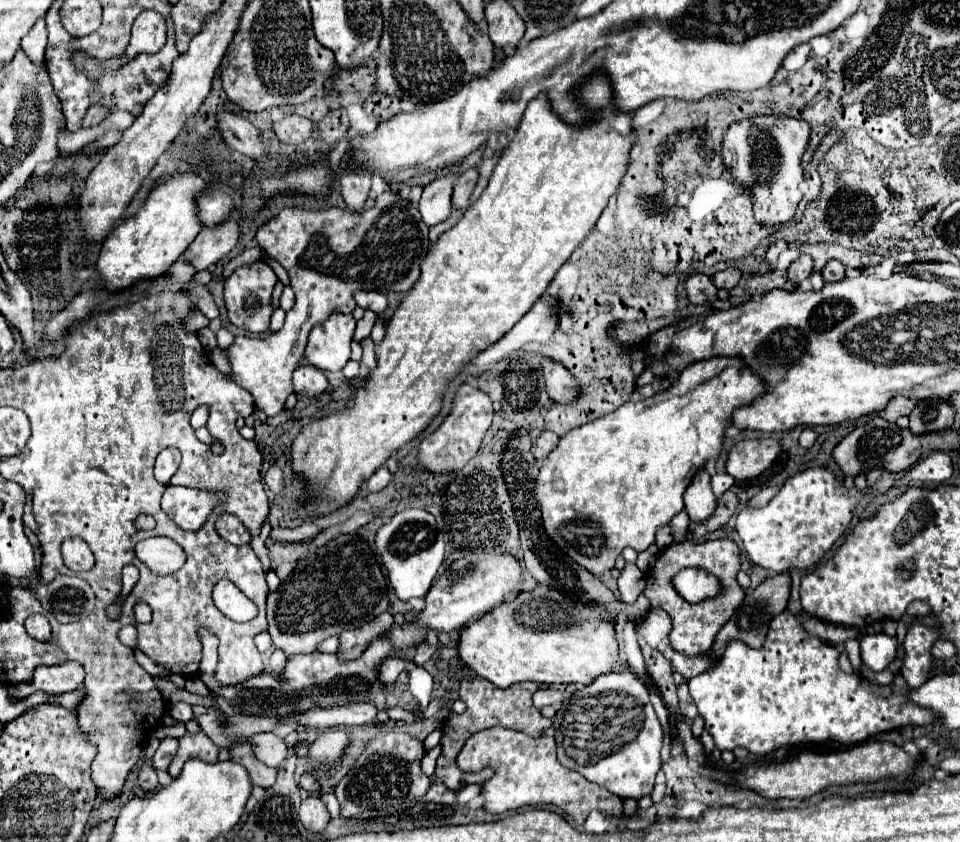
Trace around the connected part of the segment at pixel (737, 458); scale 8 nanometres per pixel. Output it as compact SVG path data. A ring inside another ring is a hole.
M742 440L728 454L726 472L737 482L750 482L770 468L780 452L778 440Z

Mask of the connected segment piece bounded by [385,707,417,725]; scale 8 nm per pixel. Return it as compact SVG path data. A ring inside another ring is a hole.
M394 707L394 708L385 708L388 716L390 719L394 721L403 720L408 725L412 725L416 721L416 715L412 715L412 713L400 708L400 707Z

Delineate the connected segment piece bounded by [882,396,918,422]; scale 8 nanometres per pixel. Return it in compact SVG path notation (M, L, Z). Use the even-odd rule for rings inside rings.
M896 396L896 398L884 408L882 418L886 418L888 422L896 422L896 418L900 418L900 416L908 416L916 404L918 404L918 402L912 400L912 398Z

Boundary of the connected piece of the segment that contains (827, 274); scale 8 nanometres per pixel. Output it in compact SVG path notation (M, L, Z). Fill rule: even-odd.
M830 260L824 270L822 270L822 276L826 282L838 282L844 278L844 264L838 262L838 260Z

